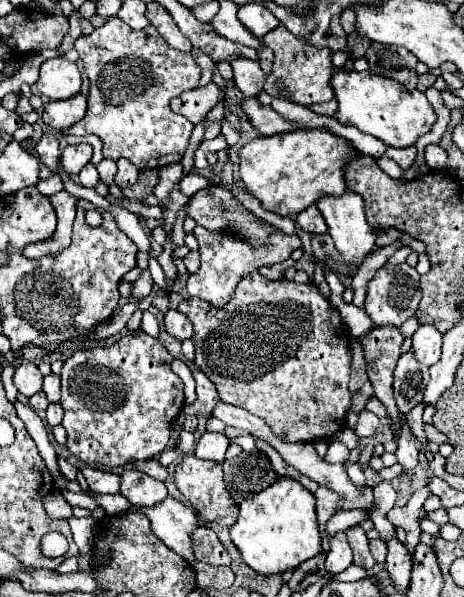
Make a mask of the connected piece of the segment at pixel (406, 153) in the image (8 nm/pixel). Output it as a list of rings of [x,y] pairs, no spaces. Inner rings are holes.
[[[409,146],[409,150],[393,150],[393,148],[387,148],[385,154],[389,158],[393,158],[401,166],[401,170],[407,170],[407,168],[413,166],[413,162],[417,158],[417,148],[415,146]]]

